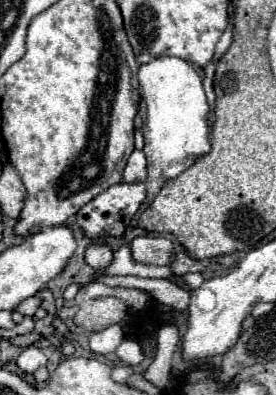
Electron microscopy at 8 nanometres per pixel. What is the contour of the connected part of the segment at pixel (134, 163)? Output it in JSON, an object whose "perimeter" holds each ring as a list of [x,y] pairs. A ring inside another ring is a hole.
{"perimeter":[[[134,149],[124,167],[124,181],[144,181],[146,179],[146,157],[142,151]]]}

